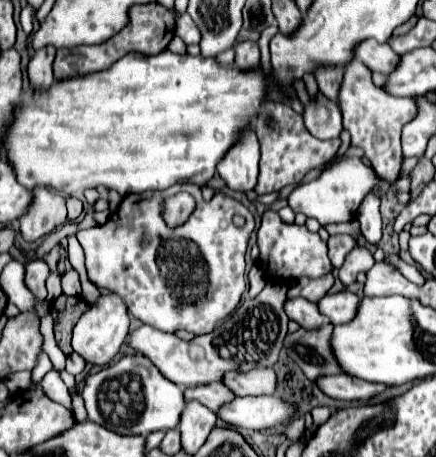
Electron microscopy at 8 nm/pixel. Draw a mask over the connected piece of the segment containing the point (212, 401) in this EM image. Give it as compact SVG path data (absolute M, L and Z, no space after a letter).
M206 385L200 389L184 389L184 395L188 401L190 399L202 401L202 405L206 405L214 413L236 397L226 385Z

